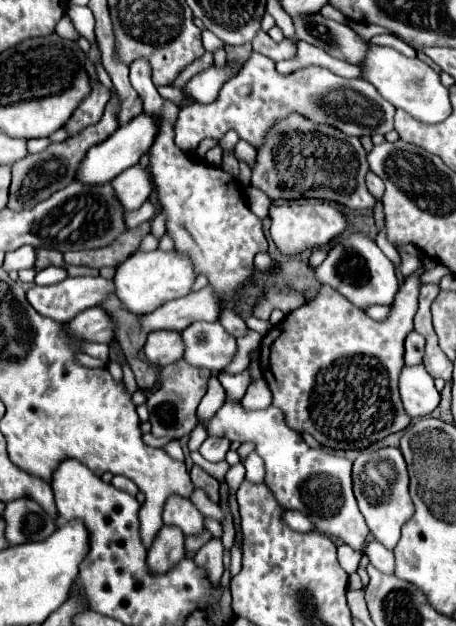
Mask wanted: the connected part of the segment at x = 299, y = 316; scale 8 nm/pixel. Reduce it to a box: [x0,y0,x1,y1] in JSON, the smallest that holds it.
[258,268,424,450]

